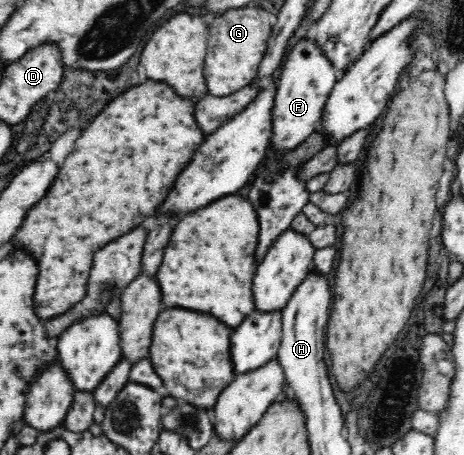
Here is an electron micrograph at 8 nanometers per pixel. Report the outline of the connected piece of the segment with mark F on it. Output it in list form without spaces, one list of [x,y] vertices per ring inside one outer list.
[[[311,36],[299,41],[291,49],[277,83],[271,115],[272,137],[269,139],[269,150],[283,157],[300,146],[309,135],[313,135],[316,132],[315,124],[320,121],[333,87],[343,77],[343,74],[338,74],[333,68],[329,59],[325,58],[323,50]]]

